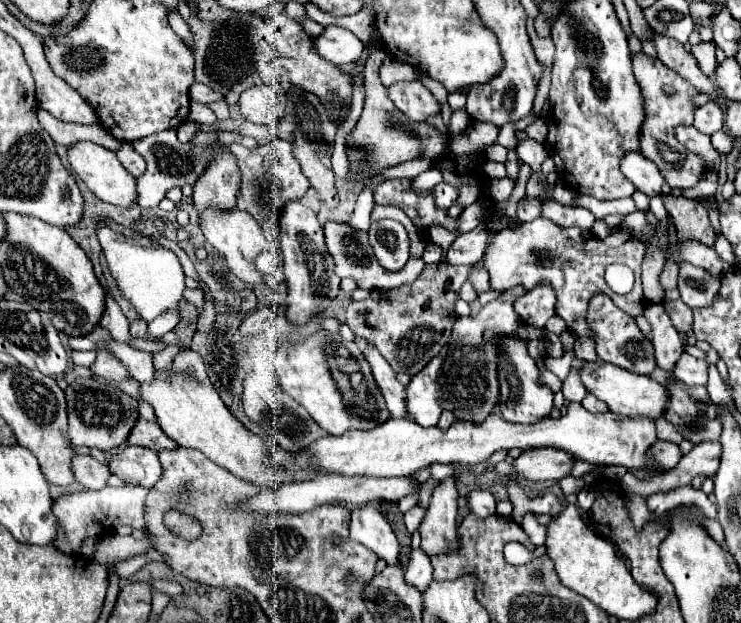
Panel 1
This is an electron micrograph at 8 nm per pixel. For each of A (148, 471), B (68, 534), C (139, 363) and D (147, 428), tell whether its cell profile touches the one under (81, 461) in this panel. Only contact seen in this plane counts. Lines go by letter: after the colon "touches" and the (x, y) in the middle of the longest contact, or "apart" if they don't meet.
A: touches (108, 467)
B: touches (94, 489)
C: apart
D: apart

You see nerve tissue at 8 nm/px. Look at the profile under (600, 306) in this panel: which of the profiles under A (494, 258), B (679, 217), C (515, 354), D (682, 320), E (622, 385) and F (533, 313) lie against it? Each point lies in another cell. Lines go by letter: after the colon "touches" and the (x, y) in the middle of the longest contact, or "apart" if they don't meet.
A: touches (612, 300)
B: apart
C: apart
D: apart
E: touches (623, 367)
F: apart

